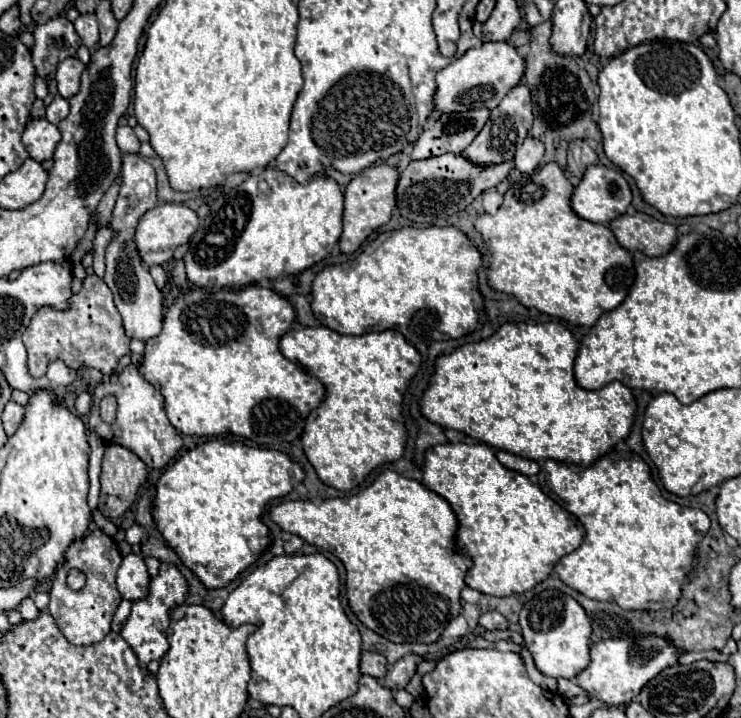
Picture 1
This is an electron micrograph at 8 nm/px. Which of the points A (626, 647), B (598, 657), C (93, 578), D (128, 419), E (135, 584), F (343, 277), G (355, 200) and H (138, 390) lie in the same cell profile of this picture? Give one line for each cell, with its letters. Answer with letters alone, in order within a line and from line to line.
A B
C
D H
E
F
G

